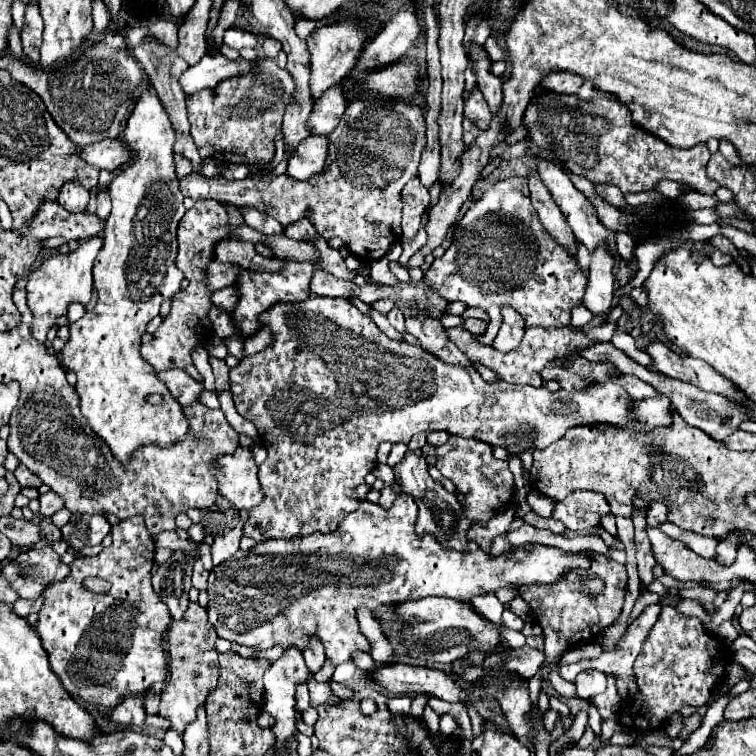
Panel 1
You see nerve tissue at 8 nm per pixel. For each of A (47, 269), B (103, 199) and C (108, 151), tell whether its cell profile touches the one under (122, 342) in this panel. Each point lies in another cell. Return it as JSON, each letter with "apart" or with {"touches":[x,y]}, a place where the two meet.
{"A":{"touches":[95,260]},"B":{"touches":[110,203]},"C":{"touches":[132,159]}}

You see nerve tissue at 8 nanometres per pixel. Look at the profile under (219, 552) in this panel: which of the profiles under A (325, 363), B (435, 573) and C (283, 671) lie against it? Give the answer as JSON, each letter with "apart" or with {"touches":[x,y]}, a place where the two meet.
{"A":{"touches":[244,523]},"B":{"touches":[227,559]},"C":"apart"}

